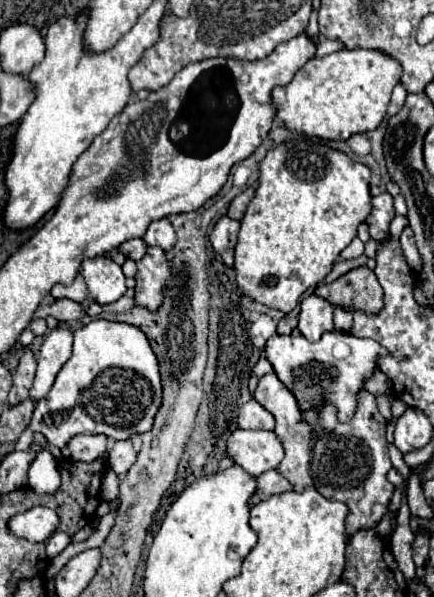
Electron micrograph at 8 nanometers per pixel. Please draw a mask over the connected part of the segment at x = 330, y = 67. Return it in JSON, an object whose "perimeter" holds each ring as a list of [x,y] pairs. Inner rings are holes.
{"perimeter":[[[342,49],[326,57],[314,57],[294,75],[294,79],[288,85],[274,87],[272,101],[276,103],[276,117],[282,119],[288,129],[322,139],[346,141],[356,133],[374,131],[382,123],[390,103],[392,89],[400,81],[400,77],[402,77],[402,65],[394,61],[394,57],[378,49]]]}

